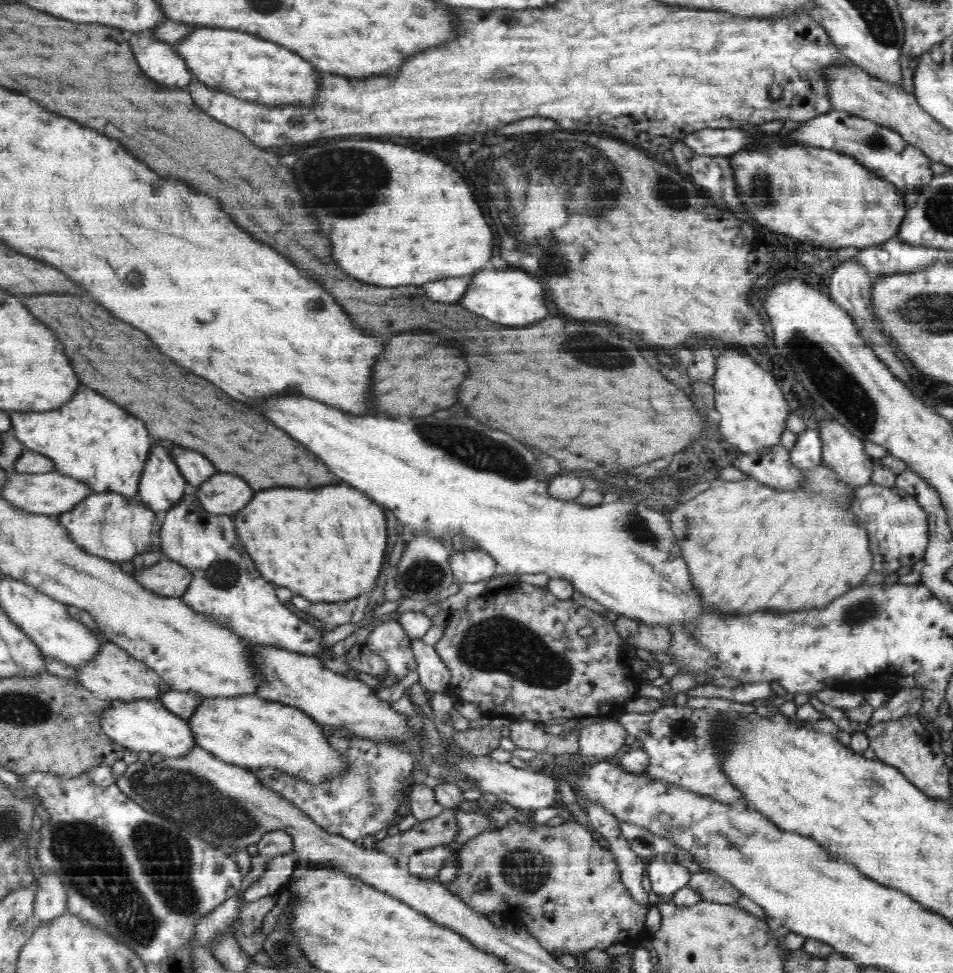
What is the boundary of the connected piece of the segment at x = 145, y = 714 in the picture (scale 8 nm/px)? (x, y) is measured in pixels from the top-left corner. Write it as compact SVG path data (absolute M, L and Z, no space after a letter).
M158 700L113 702L112 708L103 714L102 729L112 741L138 753L158 753L162 757L180 759L198 748L187 721L168 711Z

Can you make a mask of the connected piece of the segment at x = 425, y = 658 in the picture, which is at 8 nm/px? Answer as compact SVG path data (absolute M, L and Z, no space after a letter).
M411 639L411 651L415 655L422 688L431 693L445 693L452 680L452 672L442 662L436 649L422 639Z

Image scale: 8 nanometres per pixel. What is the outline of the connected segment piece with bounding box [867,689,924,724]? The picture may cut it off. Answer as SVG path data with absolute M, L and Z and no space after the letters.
M900 689L886 705L874 710L872 720L867 724L896 721L898 718L909 716L909 713L918 715L923 706L923 696L922 689Z

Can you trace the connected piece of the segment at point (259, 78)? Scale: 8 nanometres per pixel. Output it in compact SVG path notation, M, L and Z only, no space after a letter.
M196 28L178 46L176 52L192 68L191 74L210 88L228 88L230 94L246 101L280 107L280 104L312 104L318 90L318 74L310 62L298 54L254 38L246 32L224 28Z

